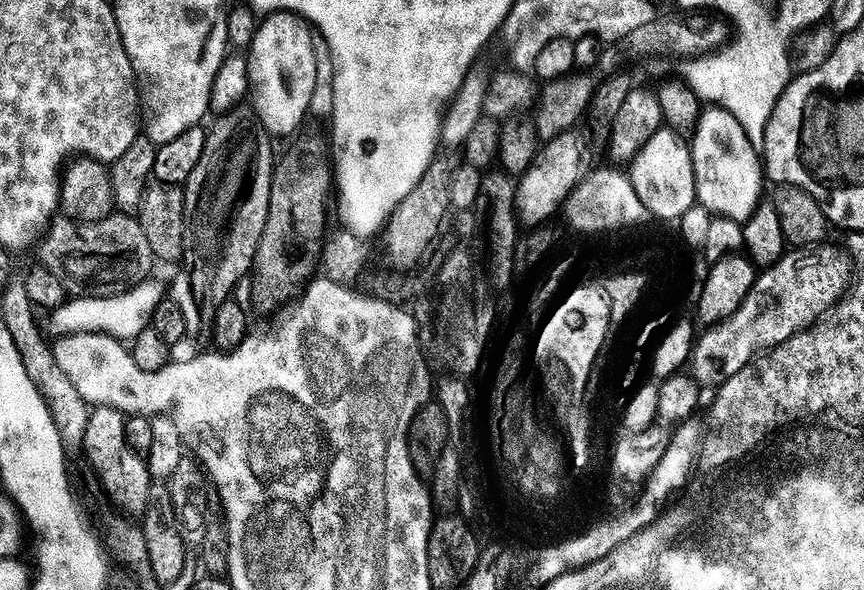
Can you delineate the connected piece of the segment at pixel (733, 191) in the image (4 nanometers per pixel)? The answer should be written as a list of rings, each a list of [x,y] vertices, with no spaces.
[[[715,108],[701,113],[690,142],[695,170],[697,203],[717,217],[745,223],[758,195],[766,185],[766,173],[759,149],[745,137],[738,121],[727,111]]]

